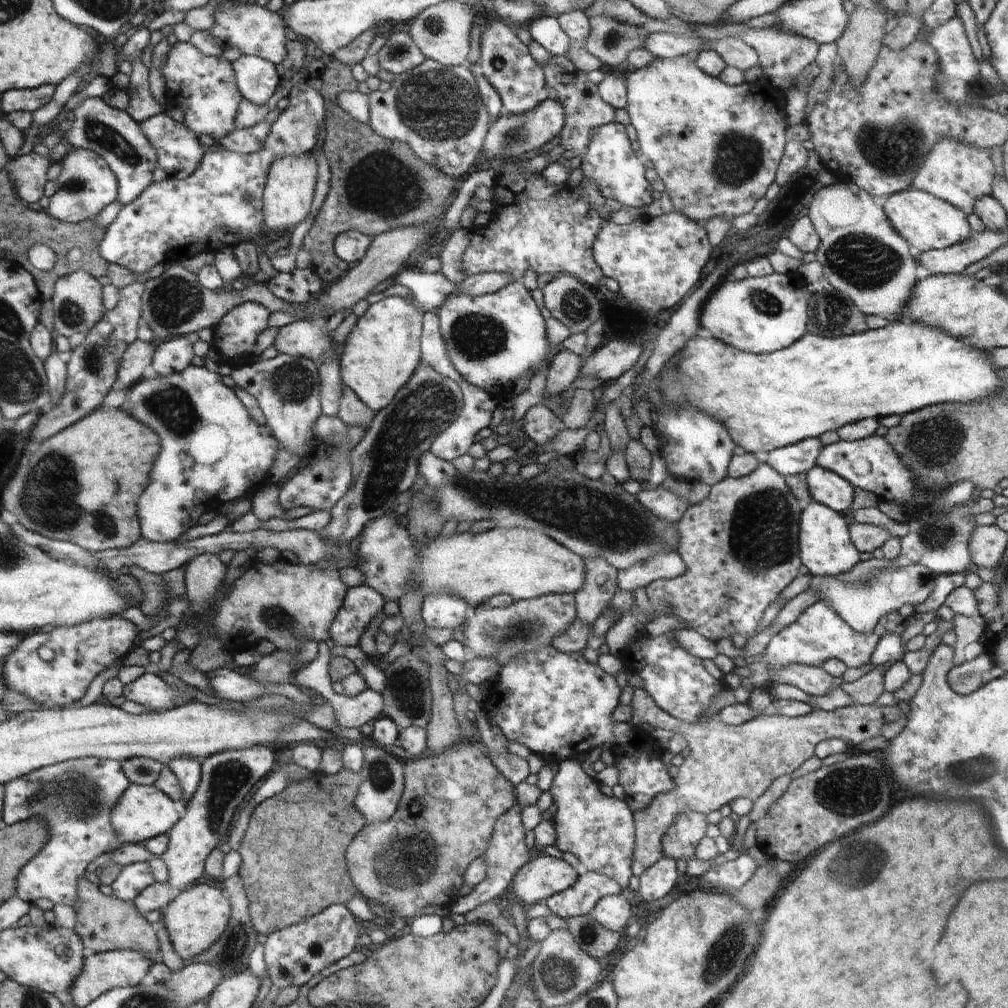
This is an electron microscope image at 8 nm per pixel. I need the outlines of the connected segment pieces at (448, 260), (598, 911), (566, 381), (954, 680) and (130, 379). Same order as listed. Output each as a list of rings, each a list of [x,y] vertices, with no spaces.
[[[459,226],[443,244],[438,254],[441,264],[439,272],[455,285],[459,285],[467,277],[463,256],[470,242],[470,228]]]
[[[606,895],[601,898],[596,906],[589,912],[604,928],[614,932],[625,932],[630,920],[630,904],[622,895]]]
[[[567,349],[558,351],[551,361],[545,386],[546,391],[558,394],[566,388],[570,389],[582,363],[581,355],[576,355]]]
[[[985,652],[970,662],[954,666],[948,673],[947,681],[950,688],[958,694],[972,694],[982,686],[982,676],[995,666],[993,655]]]
[[[136,339],[123,355],[120,364],[118,378],[127,385],[135,385],[150,371],[153,354],[157,342],[143,341]]]

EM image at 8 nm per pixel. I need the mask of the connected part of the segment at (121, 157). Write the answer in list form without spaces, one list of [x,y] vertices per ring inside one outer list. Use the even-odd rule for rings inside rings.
[[[100,97],[82,100],[73,111],[71,132],[66,136],[68,142],[74,149],[94,151],[107,161],[118,177],[119,196],[116,201],[124,206],[138,198],[153,183],[152,173],[159,166],[157,150],[140,130],[138,123],[126,111],[110,107]]]

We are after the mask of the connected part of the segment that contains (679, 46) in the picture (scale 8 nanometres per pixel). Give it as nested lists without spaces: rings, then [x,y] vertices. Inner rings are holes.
[[[655,32],[647,36],[644,48],[648,49],[655,58],[676,59],[686,56],[704,41],[704,38],[693,39],[669,32]]]

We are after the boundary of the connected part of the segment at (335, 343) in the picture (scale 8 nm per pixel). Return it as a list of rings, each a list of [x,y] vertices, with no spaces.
[[[355,313],[348,314],[348,316],[342,320],[342,324],[340,324],[334,331],[330,332],[330,334],[326,333],[324,326],[318,326],[316,322],[306,320],[294,321],[278,328],[273,345],[279,353],[304,357],[313,360],[314,362],[317,360],[320,365],[322,361],[327,359],[327,354],[332,351],[338,353],[340,356],[348,333],[351,332],[352,327],[356,324],[356,321]]]

